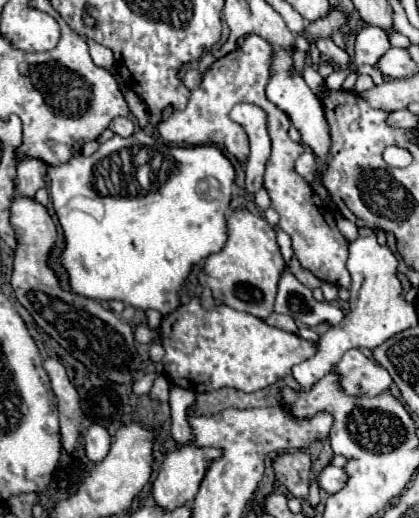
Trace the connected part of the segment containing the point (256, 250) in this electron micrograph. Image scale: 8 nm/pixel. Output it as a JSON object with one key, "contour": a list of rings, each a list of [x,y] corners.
{"contour":[[[238,209],[228,215],[228,243],[220,253],[214,253],[206,259],[198,279],[202,285],[210,287],[214,299],[222,301],[224,305],[266,319],[274,311],[276,287],[282,269],[284,259],[278,251],[274,229],[264,217]]]}

